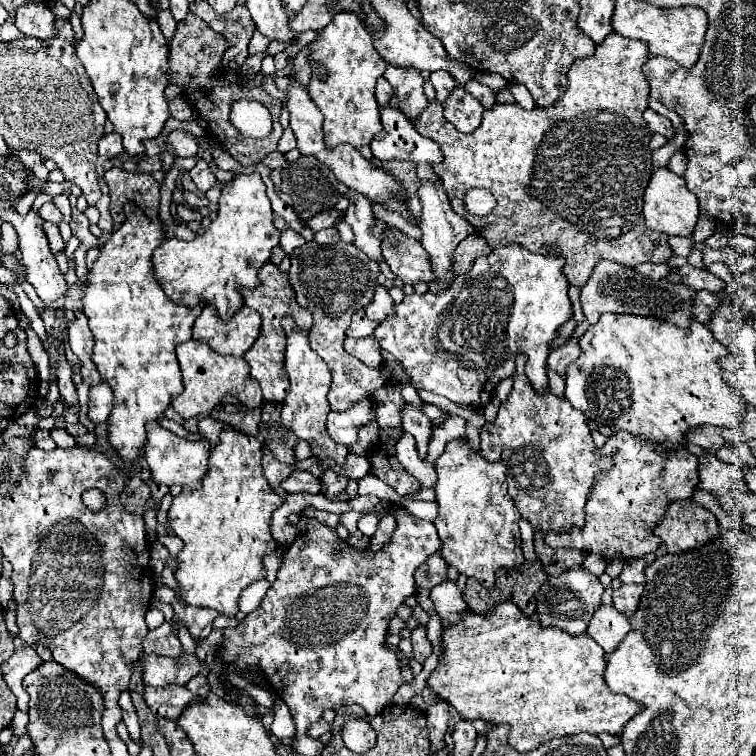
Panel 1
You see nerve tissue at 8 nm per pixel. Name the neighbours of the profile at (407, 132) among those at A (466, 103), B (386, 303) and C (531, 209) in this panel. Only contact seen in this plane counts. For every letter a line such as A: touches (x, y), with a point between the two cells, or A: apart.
A: apart
B: apart
C: touches (429, 138)

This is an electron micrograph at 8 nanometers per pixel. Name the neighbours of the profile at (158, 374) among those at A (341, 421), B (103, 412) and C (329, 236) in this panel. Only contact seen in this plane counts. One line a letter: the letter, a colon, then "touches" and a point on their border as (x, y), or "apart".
A: apart
B: touches (113, 396)
C: apart

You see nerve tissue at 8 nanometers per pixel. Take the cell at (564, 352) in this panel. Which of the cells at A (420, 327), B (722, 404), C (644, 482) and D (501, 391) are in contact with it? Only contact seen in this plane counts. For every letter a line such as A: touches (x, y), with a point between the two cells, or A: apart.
A: touches (546, 360)
B: touches (576, 359)
C: apart
D: apart

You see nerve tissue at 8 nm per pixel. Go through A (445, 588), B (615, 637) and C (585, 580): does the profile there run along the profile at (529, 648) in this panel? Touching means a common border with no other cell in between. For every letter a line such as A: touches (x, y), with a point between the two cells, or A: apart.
A: touches (458, 621)
B: touches (597, 643)
C: touches (557, 628)

